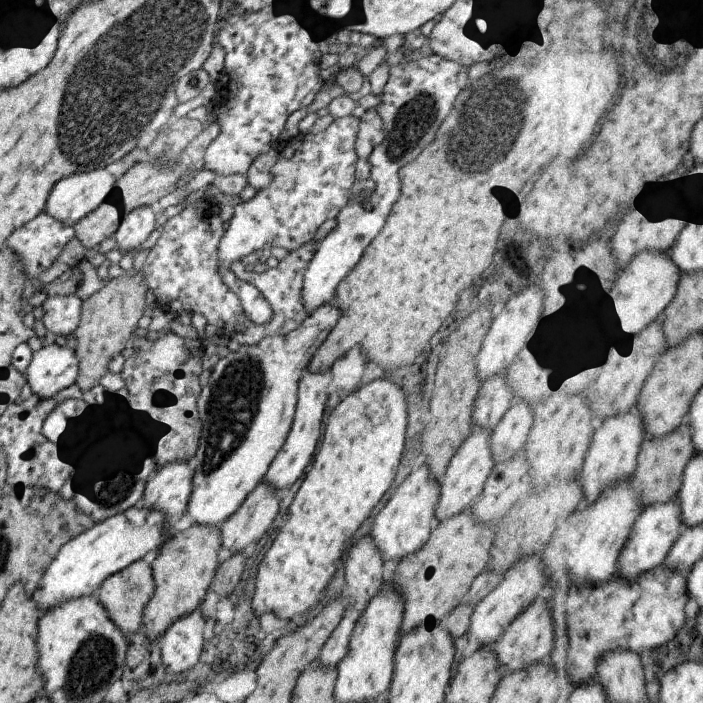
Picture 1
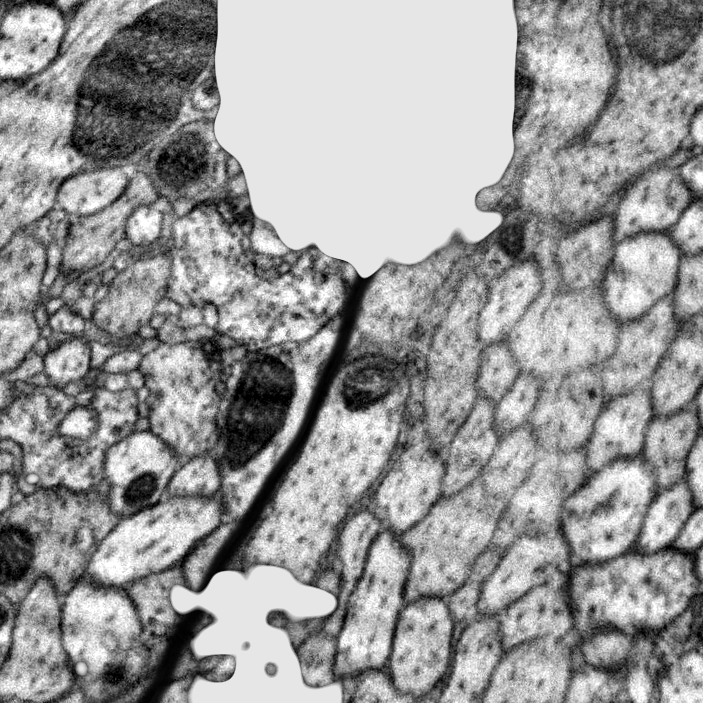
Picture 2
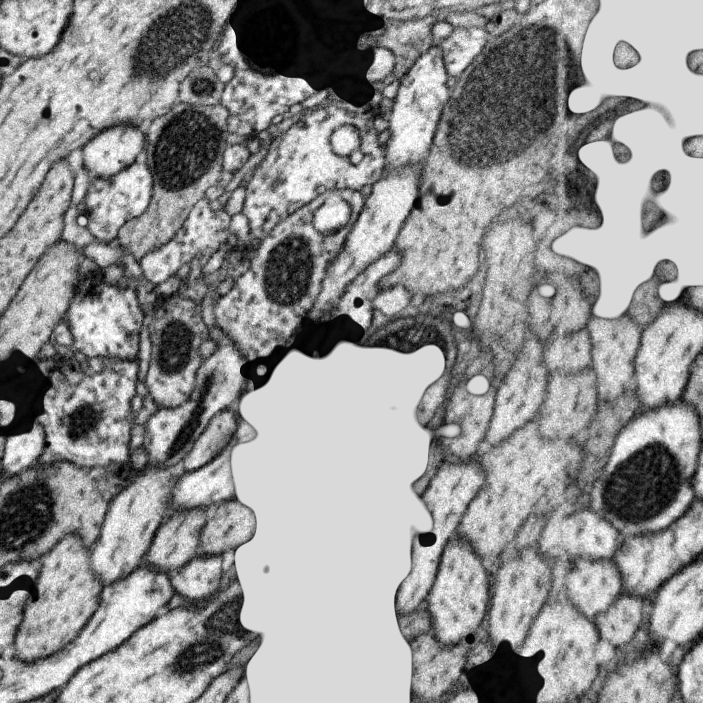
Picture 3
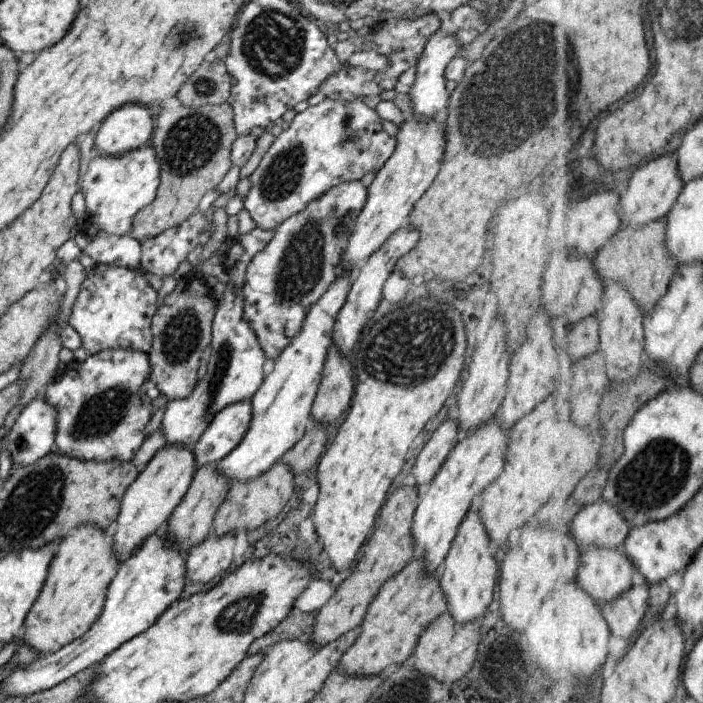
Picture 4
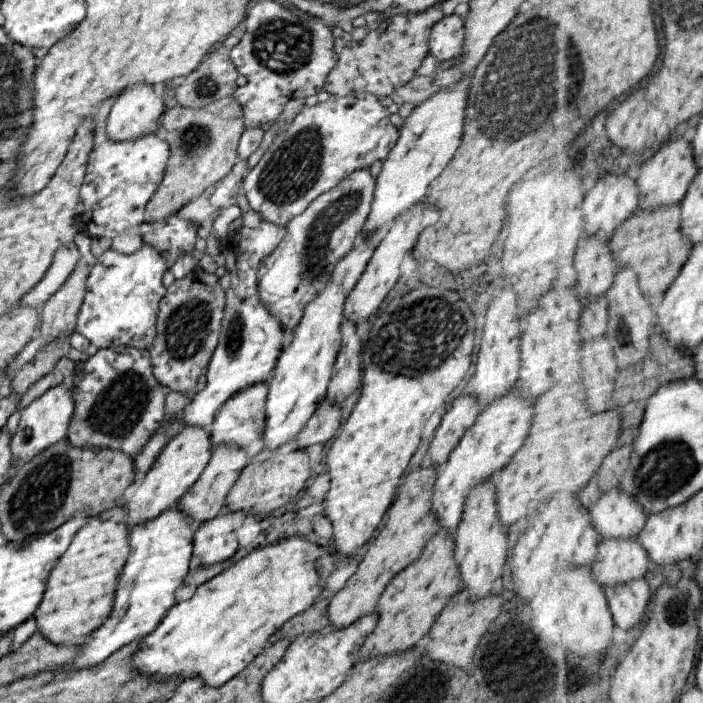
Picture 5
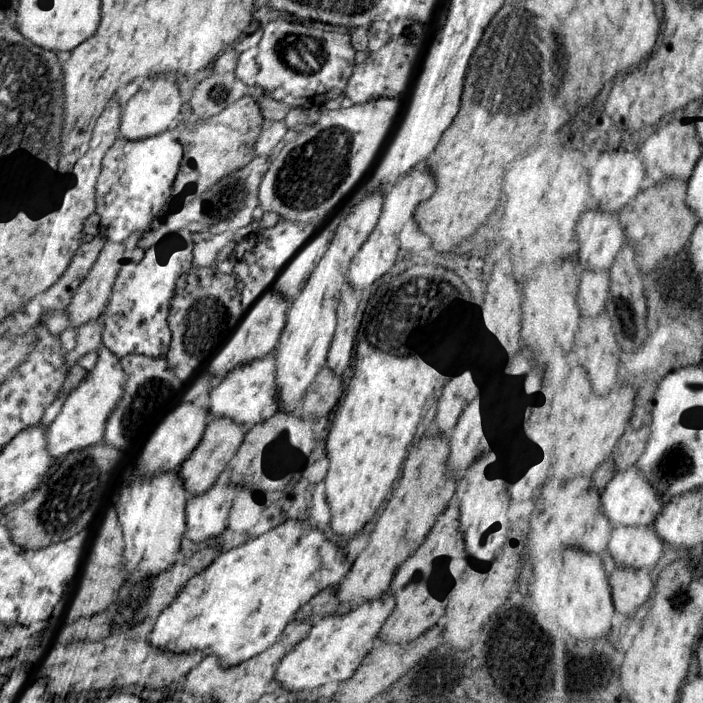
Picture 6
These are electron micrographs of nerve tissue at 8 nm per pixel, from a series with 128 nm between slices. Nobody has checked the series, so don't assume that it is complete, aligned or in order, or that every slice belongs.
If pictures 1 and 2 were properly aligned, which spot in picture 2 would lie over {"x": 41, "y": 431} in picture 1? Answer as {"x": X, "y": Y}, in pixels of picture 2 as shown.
{"x": 52, "y": 436}

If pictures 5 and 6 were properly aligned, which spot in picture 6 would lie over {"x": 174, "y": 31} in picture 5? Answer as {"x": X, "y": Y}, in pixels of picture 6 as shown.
{"x": 185, "y": 38}

